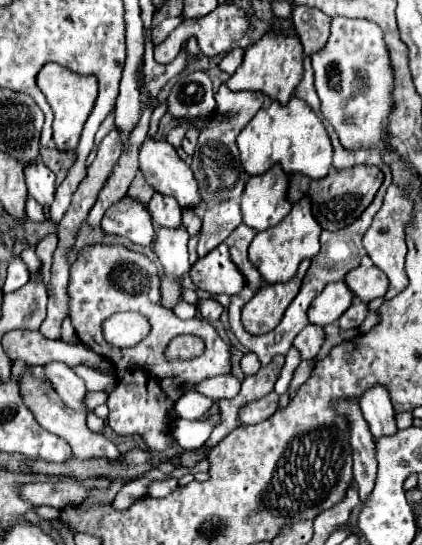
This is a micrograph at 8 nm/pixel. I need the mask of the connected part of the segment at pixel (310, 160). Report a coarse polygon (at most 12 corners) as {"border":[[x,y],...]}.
{"border":[[298,97],[262,107],[238,135],[248,175],[280,163],[322,179],[324,123]]}

